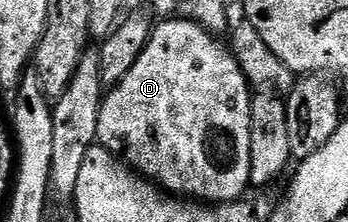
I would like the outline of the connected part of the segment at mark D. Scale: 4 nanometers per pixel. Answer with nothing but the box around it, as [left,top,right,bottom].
[97,19,251,203]

